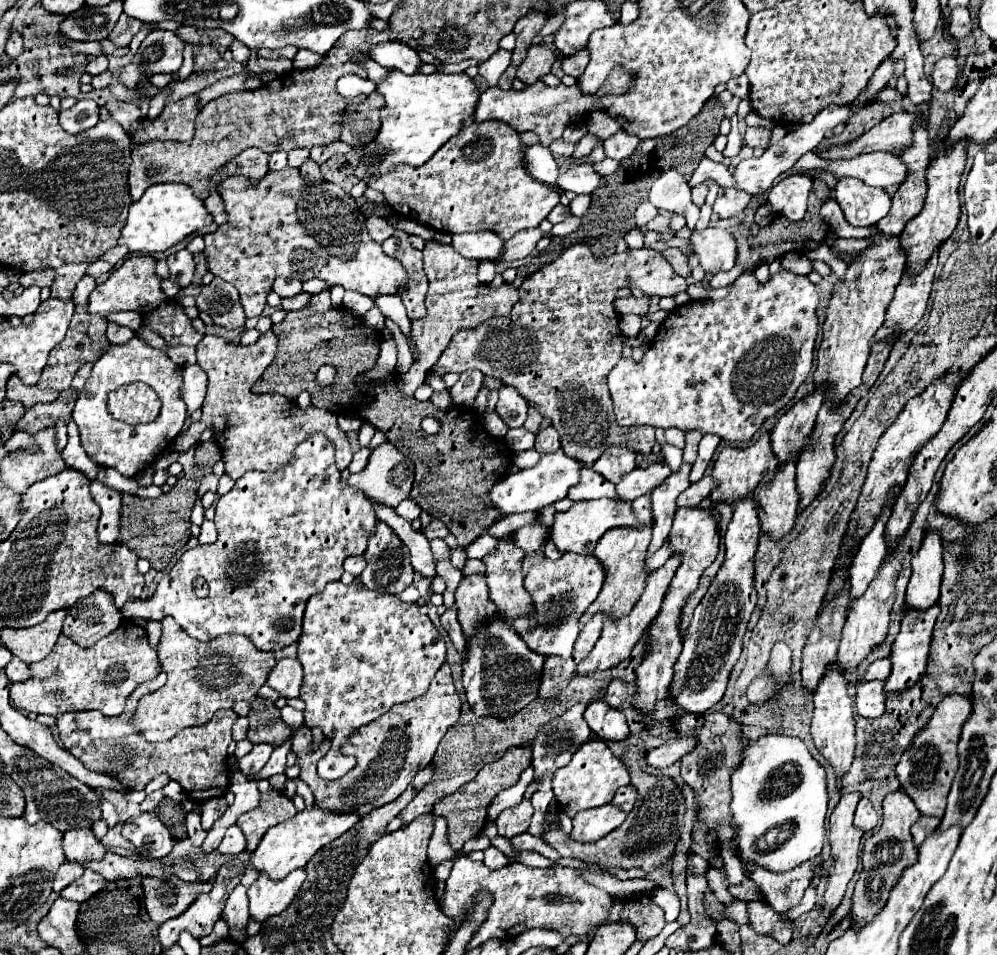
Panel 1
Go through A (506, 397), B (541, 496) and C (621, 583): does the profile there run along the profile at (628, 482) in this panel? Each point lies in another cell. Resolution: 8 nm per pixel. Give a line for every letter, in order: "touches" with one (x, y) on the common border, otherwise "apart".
A: apart
B: apart
C: touches (640, 496)

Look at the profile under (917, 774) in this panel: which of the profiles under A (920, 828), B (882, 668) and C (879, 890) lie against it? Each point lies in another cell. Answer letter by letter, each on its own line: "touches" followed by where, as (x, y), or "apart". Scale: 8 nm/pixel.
A: touches (932, 815)
B: apart
C: touches (912, 800)

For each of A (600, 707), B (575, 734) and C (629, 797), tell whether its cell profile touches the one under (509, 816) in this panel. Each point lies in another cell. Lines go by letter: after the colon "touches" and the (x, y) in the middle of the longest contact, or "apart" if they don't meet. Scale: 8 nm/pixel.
A: apart
B: touches (531, 816)
C: apart

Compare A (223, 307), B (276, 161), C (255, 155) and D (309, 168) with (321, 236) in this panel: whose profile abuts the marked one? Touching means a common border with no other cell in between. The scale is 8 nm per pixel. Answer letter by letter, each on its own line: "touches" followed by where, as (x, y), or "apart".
A: touches (236, 290)
B: touches (278, 170)
C: touches (250, 180)
D: touches (306, 181)

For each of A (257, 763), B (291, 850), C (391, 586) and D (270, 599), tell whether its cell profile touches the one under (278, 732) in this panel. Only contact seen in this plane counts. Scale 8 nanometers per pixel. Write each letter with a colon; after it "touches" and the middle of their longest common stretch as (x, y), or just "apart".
A: touches (265, 743)
B: apart
C: apart
D: apart

